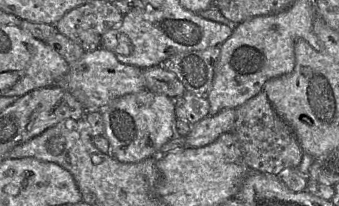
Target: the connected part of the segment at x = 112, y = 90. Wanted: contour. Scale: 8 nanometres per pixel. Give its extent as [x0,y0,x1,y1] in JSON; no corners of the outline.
[54,48,144,111]

